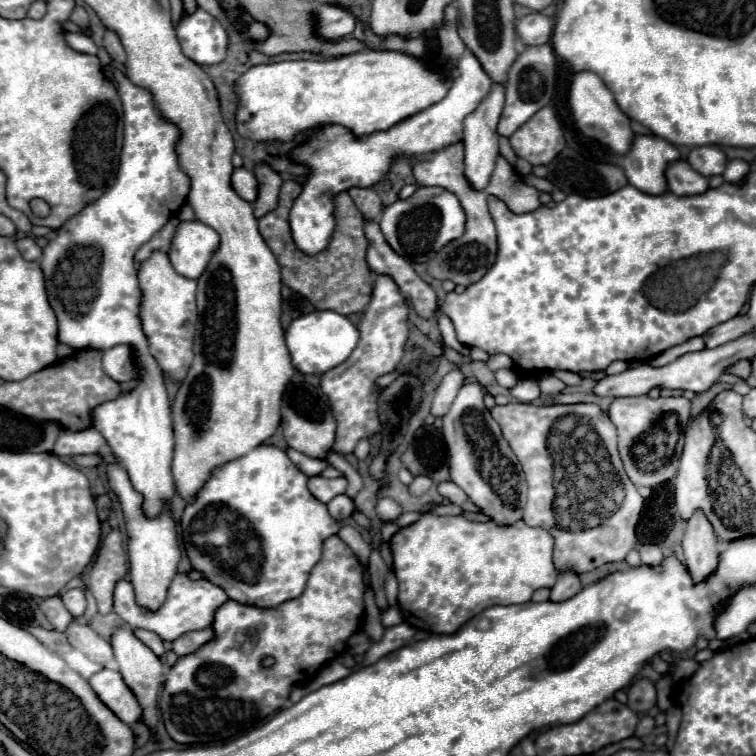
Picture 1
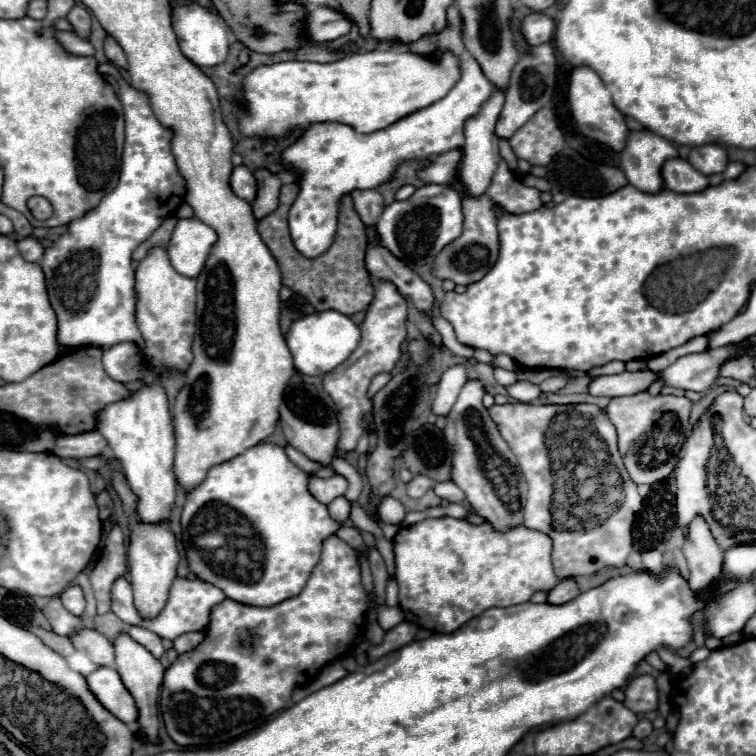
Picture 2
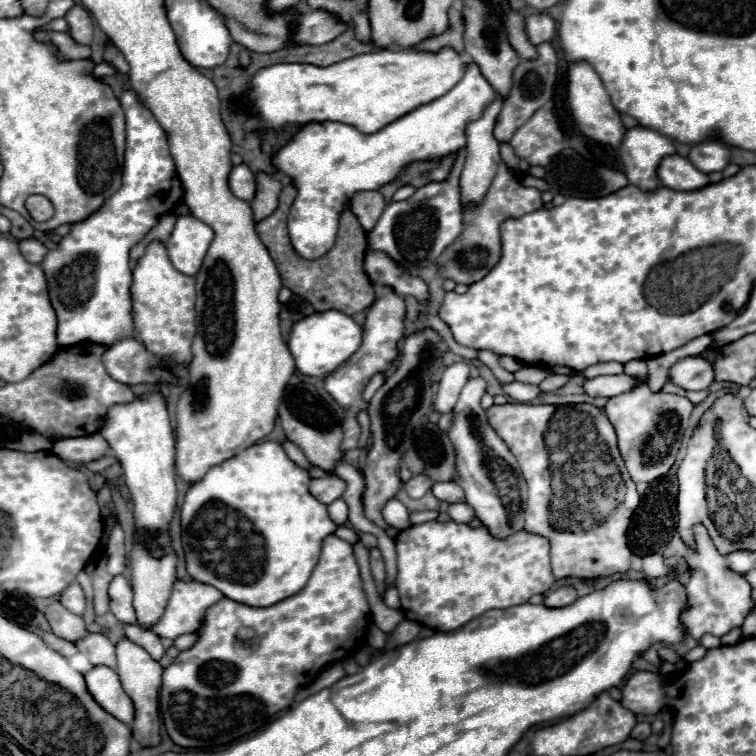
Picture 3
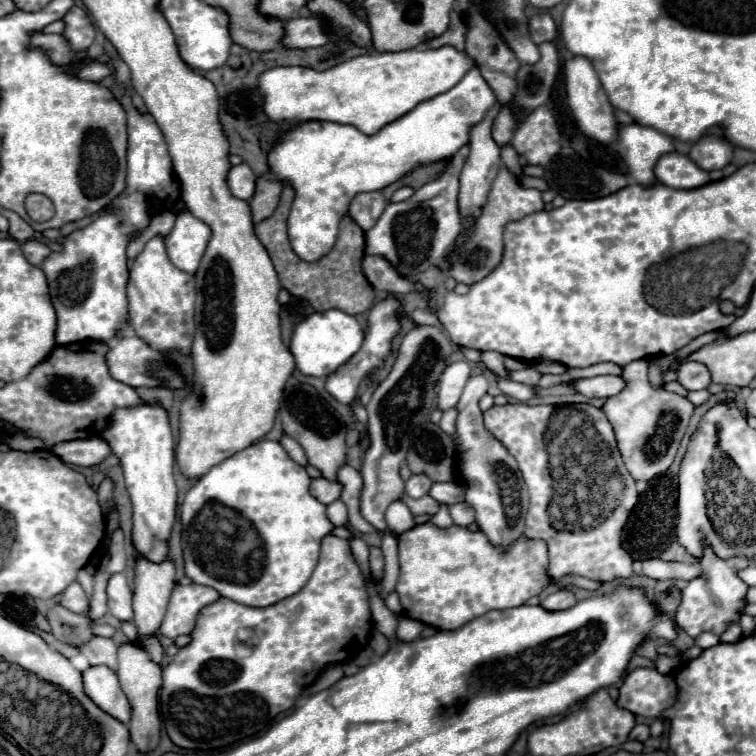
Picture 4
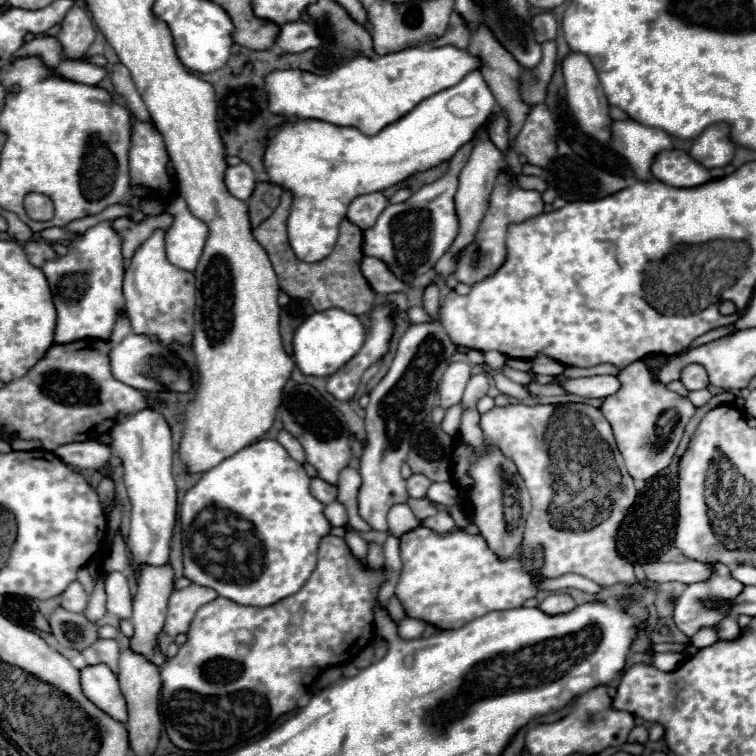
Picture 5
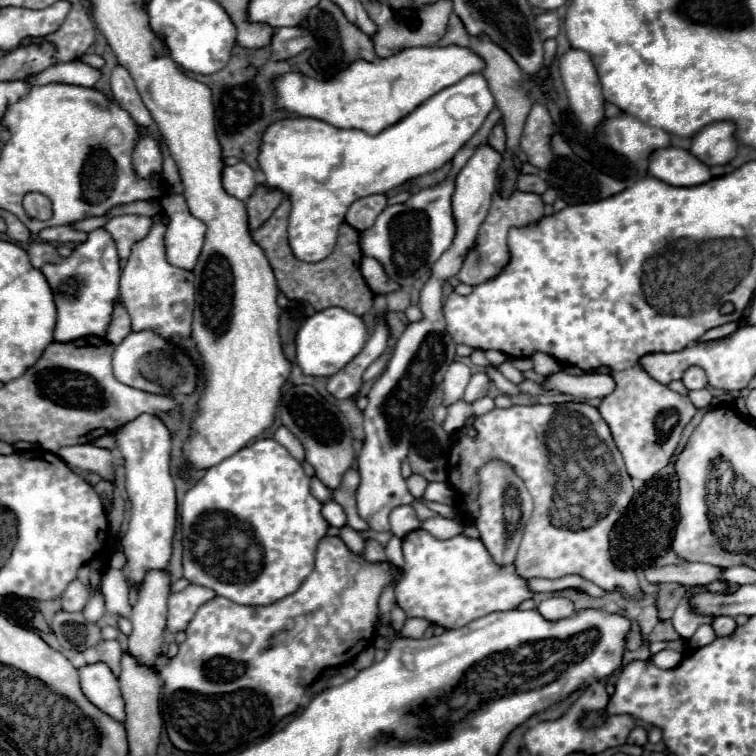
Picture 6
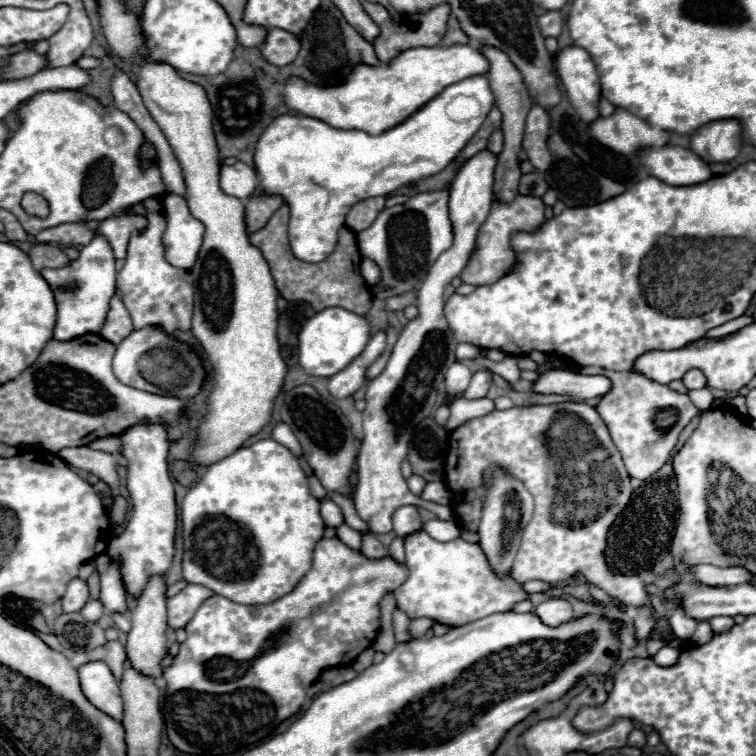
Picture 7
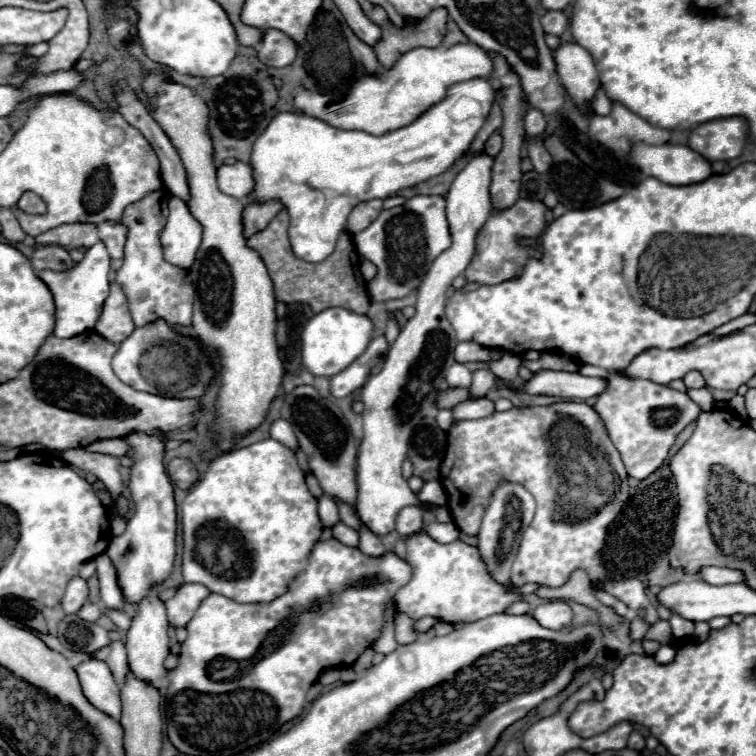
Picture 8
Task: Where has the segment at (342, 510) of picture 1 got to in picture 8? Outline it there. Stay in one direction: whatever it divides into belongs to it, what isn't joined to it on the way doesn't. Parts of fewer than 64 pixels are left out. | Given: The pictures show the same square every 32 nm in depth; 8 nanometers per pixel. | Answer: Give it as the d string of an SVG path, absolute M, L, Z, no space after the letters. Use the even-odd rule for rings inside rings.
M330 496L318 498L318 514L320 514L320 520L322 520L322 526L324 526L324 528L336 526L336 524L340 522L338 506L336 506L336 502L334 502Z

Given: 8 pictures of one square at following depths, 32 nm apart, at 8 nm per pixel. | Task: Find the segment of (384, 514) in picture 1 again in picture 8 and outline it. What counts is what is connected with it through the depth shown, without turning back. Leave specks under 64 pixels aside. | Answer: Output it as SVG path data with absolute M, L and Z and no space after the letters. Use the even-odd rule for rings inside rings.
M406 506L398 512L396 516L396 532L400 536L410 536L416 534L424 528L424 520L422 520L422 508L420 506Z

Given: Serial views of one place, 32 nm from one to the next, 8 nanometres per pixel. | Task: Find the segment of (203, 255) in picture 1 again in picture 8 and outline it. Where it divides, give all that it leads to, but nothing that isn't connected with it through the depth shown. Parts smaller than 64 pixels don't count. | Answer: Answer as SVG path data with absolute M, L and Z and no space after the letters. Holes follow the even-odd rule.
M170 196L168 222L160 234L164 258L180 268L190 268L202 240L200 222L190 214L184 200Z

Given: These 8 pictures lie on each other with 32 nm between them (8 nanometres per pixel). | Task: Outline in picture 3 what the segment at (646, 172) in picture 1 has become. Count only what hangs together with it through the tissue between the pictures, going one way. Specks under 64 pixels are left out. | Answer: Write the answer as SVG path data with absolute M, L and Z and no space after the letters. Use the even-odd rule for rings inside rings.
M630 128L630 130L626 130L622 146L618 148L618 152L620 152L624 172L626 172L628 180L630 180L630 184L636 184L640 190L656 190L660 186L656 170L658 170L664 156L676 154L676 148L674 148L670 138L658 134L658 132L650 130L650 128Z

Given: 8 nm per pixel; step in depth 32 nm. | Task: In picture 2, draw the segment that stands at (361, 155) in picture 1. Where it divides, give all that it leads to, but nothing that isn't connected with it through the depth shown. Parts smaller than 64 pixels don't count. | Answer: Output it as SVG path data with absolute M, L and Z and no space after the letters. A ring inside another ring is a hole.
M466 56L460 60L460 80L452 90L438 102L422 108L396 124L372 132L358 134L346 124L314 124L298 138L296 144L284 150L284 166L300 176L300 194L294 200L289 214L288 225L294 246L308 258L324 254L336 234L338 202L344 194L352 190L368 190L386 182L396 166L412 158L430 158L446 150L458 148L464 144L464 122L466 118L478 114L480 106L492 94L492 82L484 76L480 64Z

